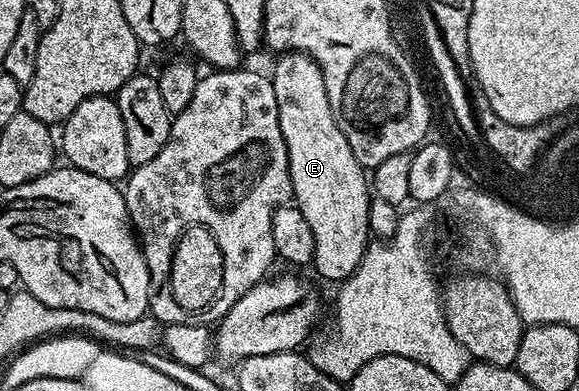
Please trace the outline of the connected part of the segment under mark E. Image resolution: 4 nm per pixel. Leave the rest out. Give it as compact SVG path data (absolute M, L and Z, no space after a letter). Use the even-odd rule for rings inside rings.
M301 51L282 53L277 59L272 82L280 117L280 133L284 133L284 145L288 149L290 180L294 190L292 199L300 213L304 213L308 226L312 228L312 238L316 240L313 270L318 270L324 278L331 279L334 285L338 285L360 265L366 248L372 242L372 187L368 182L367 172L352 153L352 145L348 145L344 133L340 133L340 125L336 125L336 117L332 117L332 105L328 105L328 89L324 89L324 77L314 60Z

